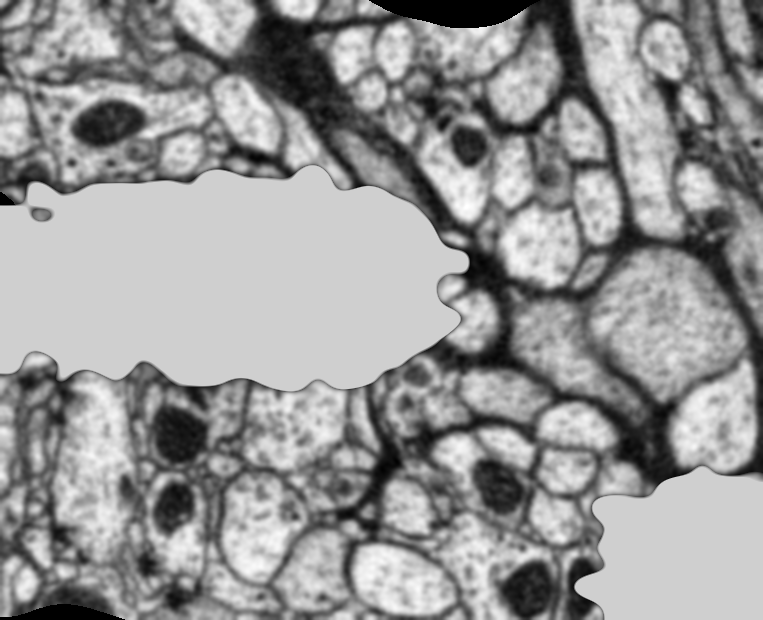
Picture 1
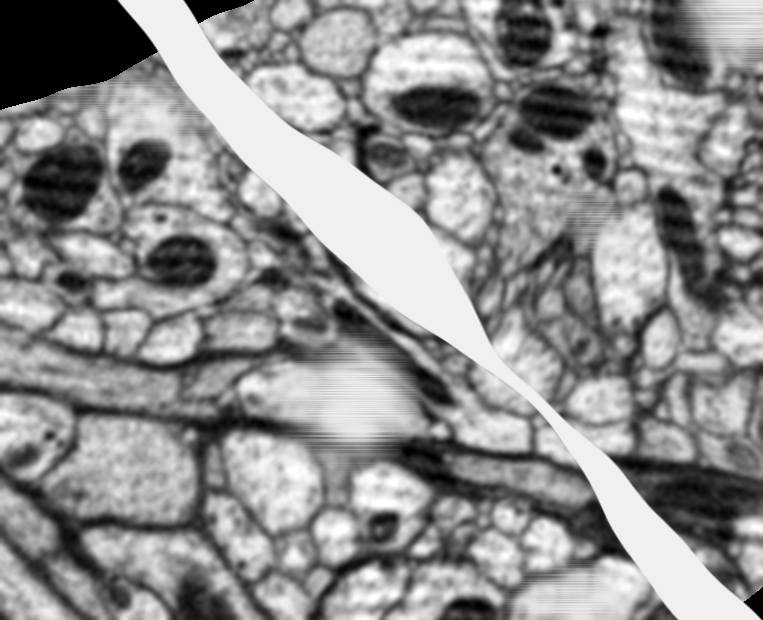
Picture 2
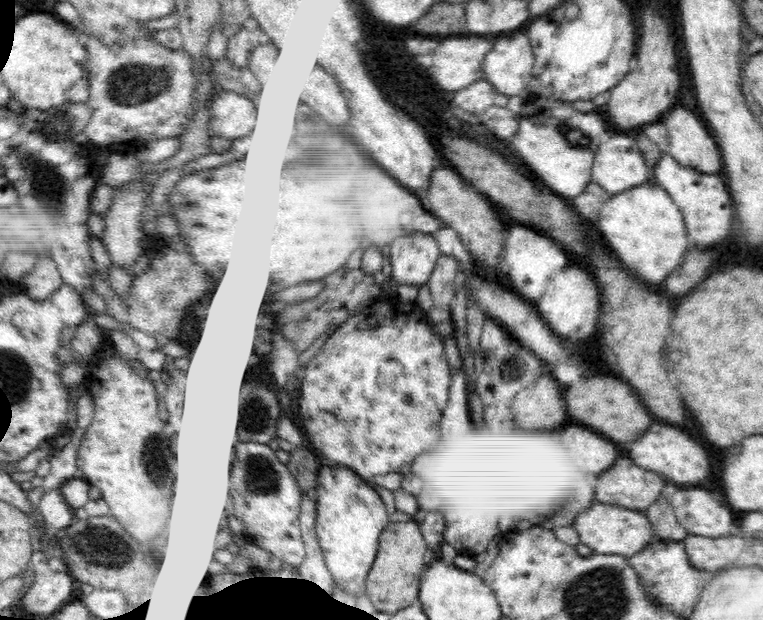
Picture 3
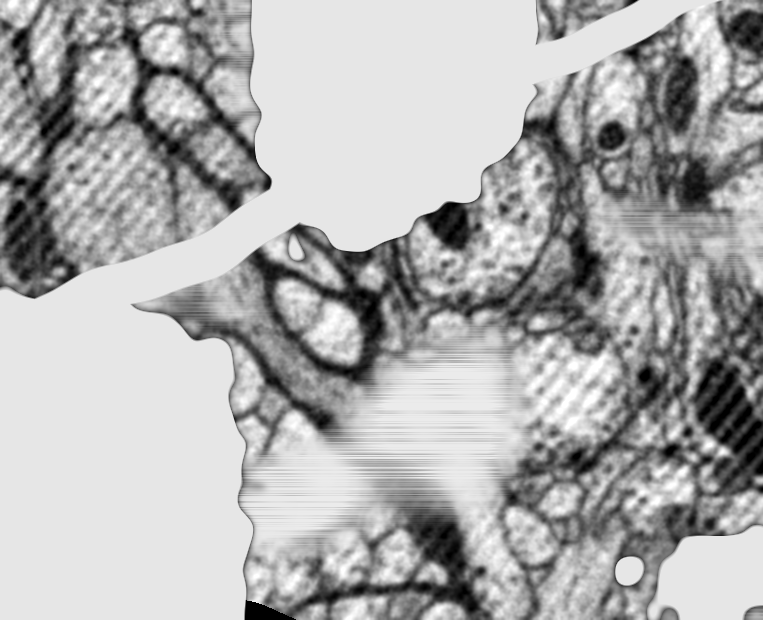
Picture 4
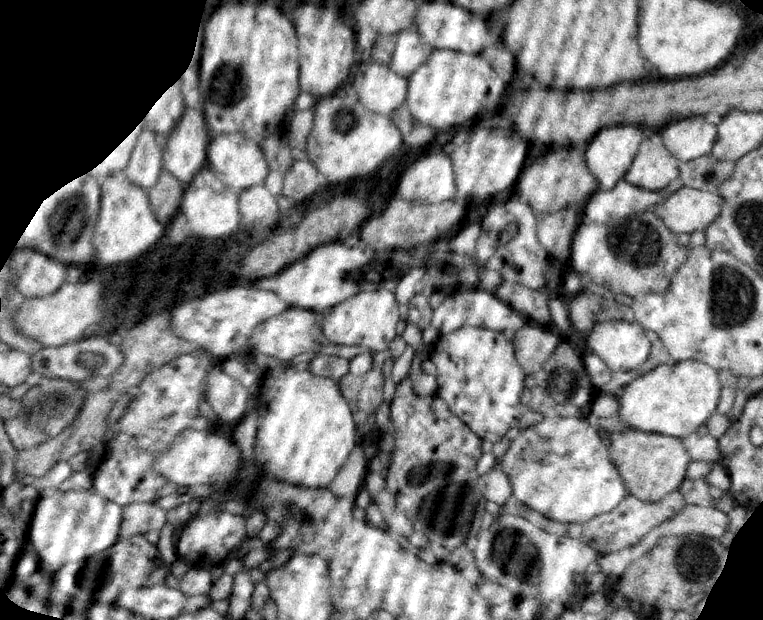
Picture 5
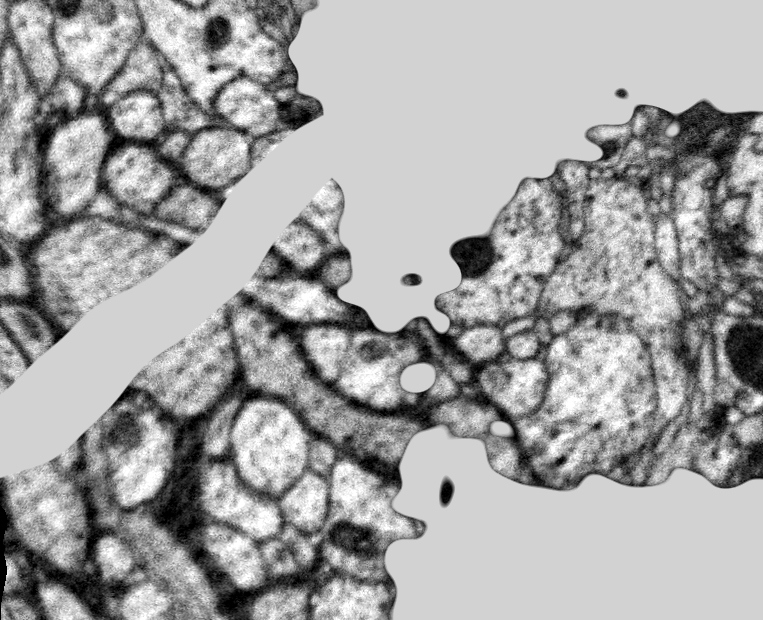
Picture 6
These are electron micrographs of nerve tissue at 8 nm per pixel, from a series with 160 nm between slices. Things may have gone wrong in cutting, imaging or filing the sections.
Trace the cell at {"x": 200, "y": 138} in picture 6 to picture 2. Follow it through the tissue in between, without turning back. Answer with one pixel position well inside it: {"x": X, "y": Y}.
{"x": 127, "y": 329}

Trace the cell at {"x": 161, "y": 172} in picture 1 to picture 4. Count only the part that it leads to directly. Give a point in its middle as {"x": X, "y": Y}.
{"x": 559, "y": 502}

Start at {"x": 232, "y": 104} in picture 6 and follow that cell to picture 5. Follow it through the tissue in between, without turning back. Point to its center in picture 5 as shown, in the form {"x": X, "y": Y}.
{"x": 690, "y": 209}

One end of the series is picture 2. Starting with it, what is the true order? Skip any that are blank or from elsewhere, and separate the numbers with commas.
2, 5, 1, 3, 4, 6

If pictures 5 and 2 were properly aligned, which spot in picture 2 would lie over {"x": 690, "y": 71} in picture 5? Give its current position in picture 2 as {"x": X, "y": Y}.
{"x": 47, "y": 392}

